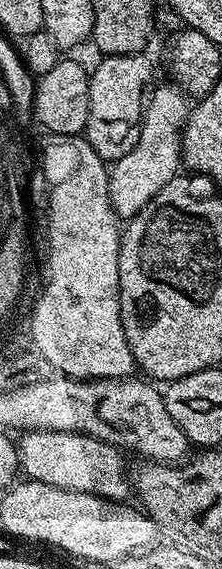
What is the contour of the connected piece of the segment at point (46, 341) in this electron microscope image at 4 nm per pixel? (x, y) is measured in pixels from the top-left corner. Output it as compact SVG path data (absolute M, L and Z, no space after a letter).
M46 134L45 148L39 151L39 167L43 172L43 178L49 185L49 256L44 257L43 264L48 268L48 290L45 291L40 307L37 307L36 322L33 322L33 331L36 331L37 343L40 343L41 351L49 356L49 359L63 369L63 376L70 379L124 379L132 376L135 371L133 354L127 345L127 337L123 333L123 321L121 320L121 306L119 305L119 249L121 248L121 232L119 216L113 210L113 203L109 199L109 172L106 160L91 149L91 145L84 137L76 135Z

